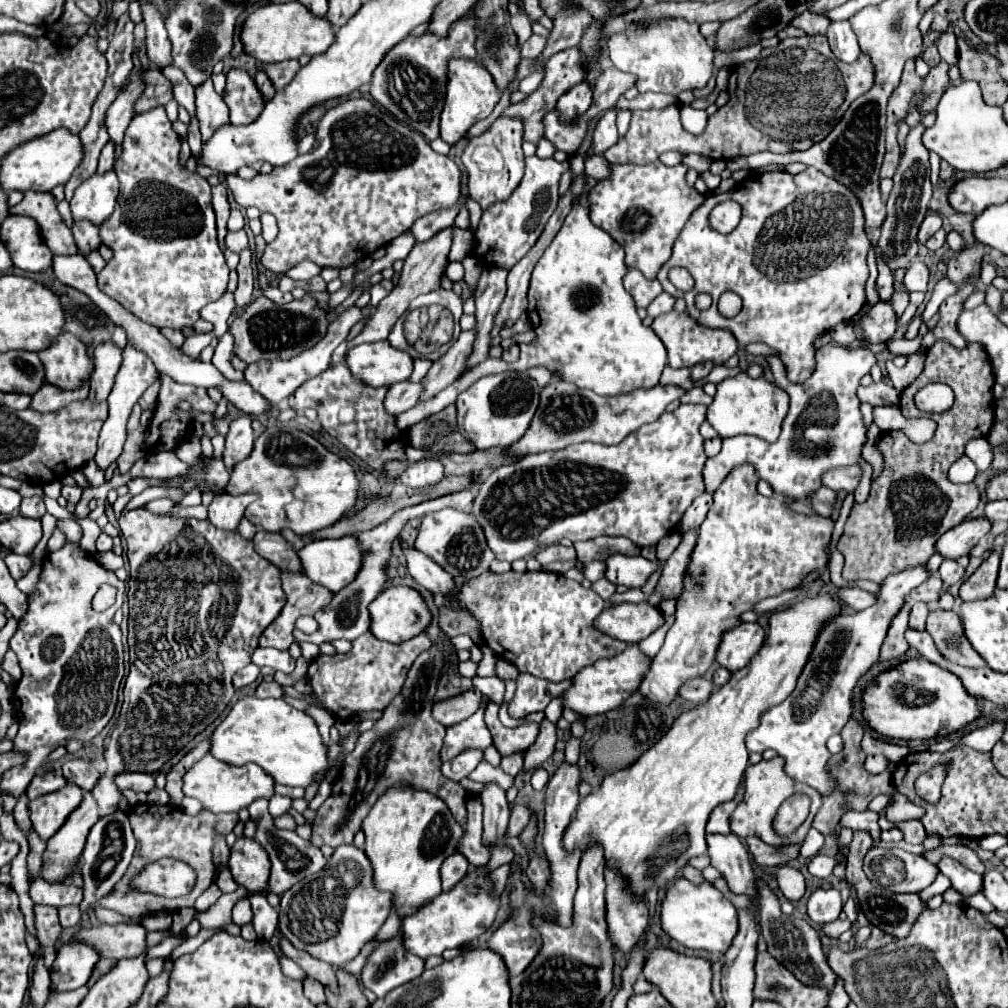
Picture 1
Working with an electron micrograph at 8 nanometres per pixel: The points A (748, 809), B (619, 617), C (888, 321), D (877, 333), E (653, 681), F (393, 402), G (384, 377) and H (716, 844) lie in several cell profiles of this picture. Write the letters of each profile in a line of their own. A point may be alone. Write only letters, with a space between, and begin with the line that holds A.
A
B
C D
E
F
G
H

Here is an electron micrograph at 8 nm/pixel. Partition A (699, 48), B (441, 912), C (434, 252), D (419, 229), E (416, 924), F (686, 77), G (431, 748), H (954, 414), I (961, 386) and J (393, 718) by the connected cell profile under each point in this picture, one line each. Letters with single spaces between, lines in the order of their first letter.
A F
B E
C
D
G J
H I

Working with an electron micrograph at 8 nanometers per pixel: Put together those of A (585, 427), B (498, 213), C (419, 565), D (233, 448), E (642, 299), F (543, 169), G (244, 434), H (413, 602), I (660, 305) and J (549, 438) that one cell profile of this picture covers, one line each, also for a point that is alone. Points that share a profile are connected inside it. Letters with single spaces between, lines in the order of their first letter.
A J
B F
C
D G
E
H
I

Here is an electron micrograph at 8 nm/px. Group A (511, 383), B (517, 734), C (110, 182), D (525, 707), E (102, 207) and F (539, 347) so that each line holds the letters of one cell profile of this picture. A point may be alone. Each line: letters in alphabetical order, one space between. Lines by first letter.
A
B
C E
D
F

